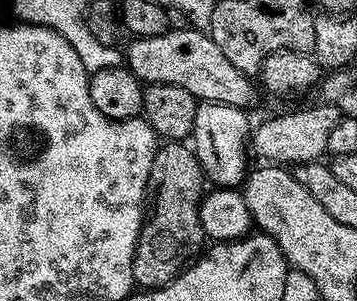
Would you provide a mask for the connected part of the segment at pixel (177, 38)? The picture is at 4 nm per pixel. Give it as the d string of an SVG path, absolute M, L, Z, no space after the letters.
M204 29L164 30L159 36L143 36L133 38L130 46L123 50L123 62L132 74L143 84L179 84L191 92L202 102L218 102L242 108L257 98L258 87L252 86L250 75L239 72L227 56L223 56L223 48L215 44L215 40Z

